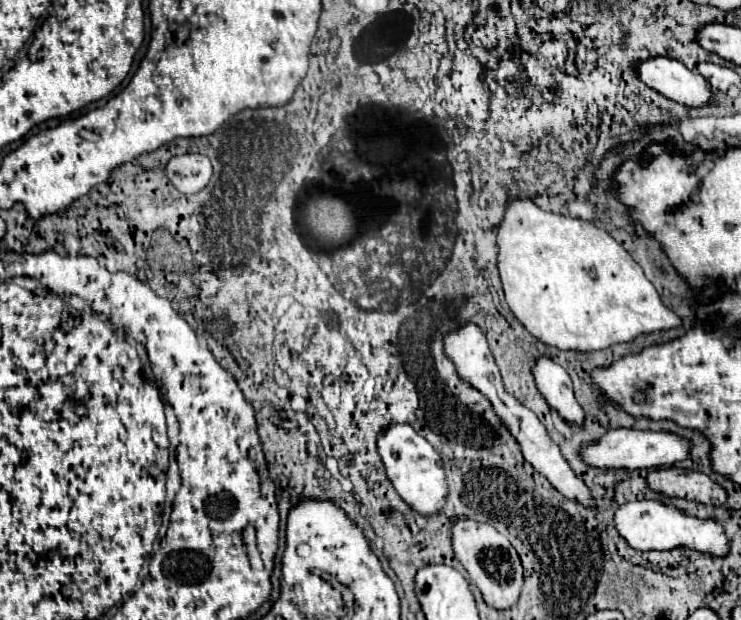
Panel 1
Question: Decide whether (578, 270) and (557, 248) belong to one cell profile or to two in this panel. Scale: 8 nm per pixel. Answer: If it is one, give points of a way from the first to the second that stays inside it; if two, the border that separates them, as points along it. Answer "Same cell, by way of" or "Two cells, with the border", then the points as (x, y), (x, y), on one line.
Same cell, by way of (570, 258)

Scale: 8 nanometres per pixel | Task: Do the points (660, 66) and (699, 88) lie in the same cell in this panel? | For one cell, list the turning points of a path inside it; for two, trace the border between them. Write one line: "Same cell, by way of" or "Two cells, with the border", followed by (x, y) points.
Same cell, by way of (681, 75)

